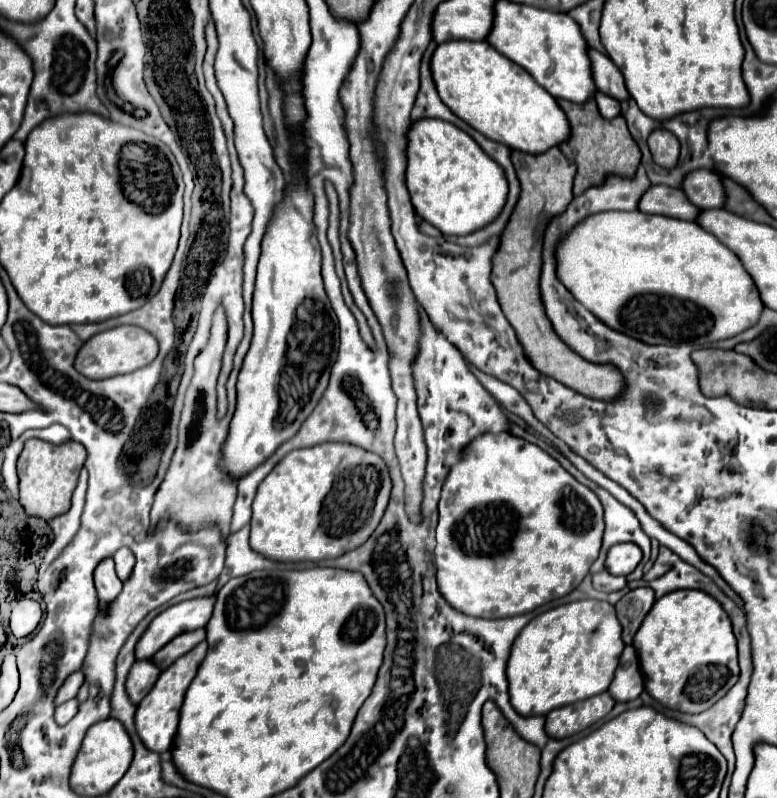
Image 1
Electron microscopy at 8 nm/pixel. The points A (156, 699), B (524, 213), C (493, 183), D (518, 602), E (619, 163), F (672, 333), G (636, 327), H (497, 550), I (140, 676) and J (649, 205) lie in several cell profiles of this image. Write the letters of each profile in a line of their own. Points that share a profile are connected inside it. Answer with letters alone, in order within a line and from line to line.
A
B
C
D H
E
F G
I
J

